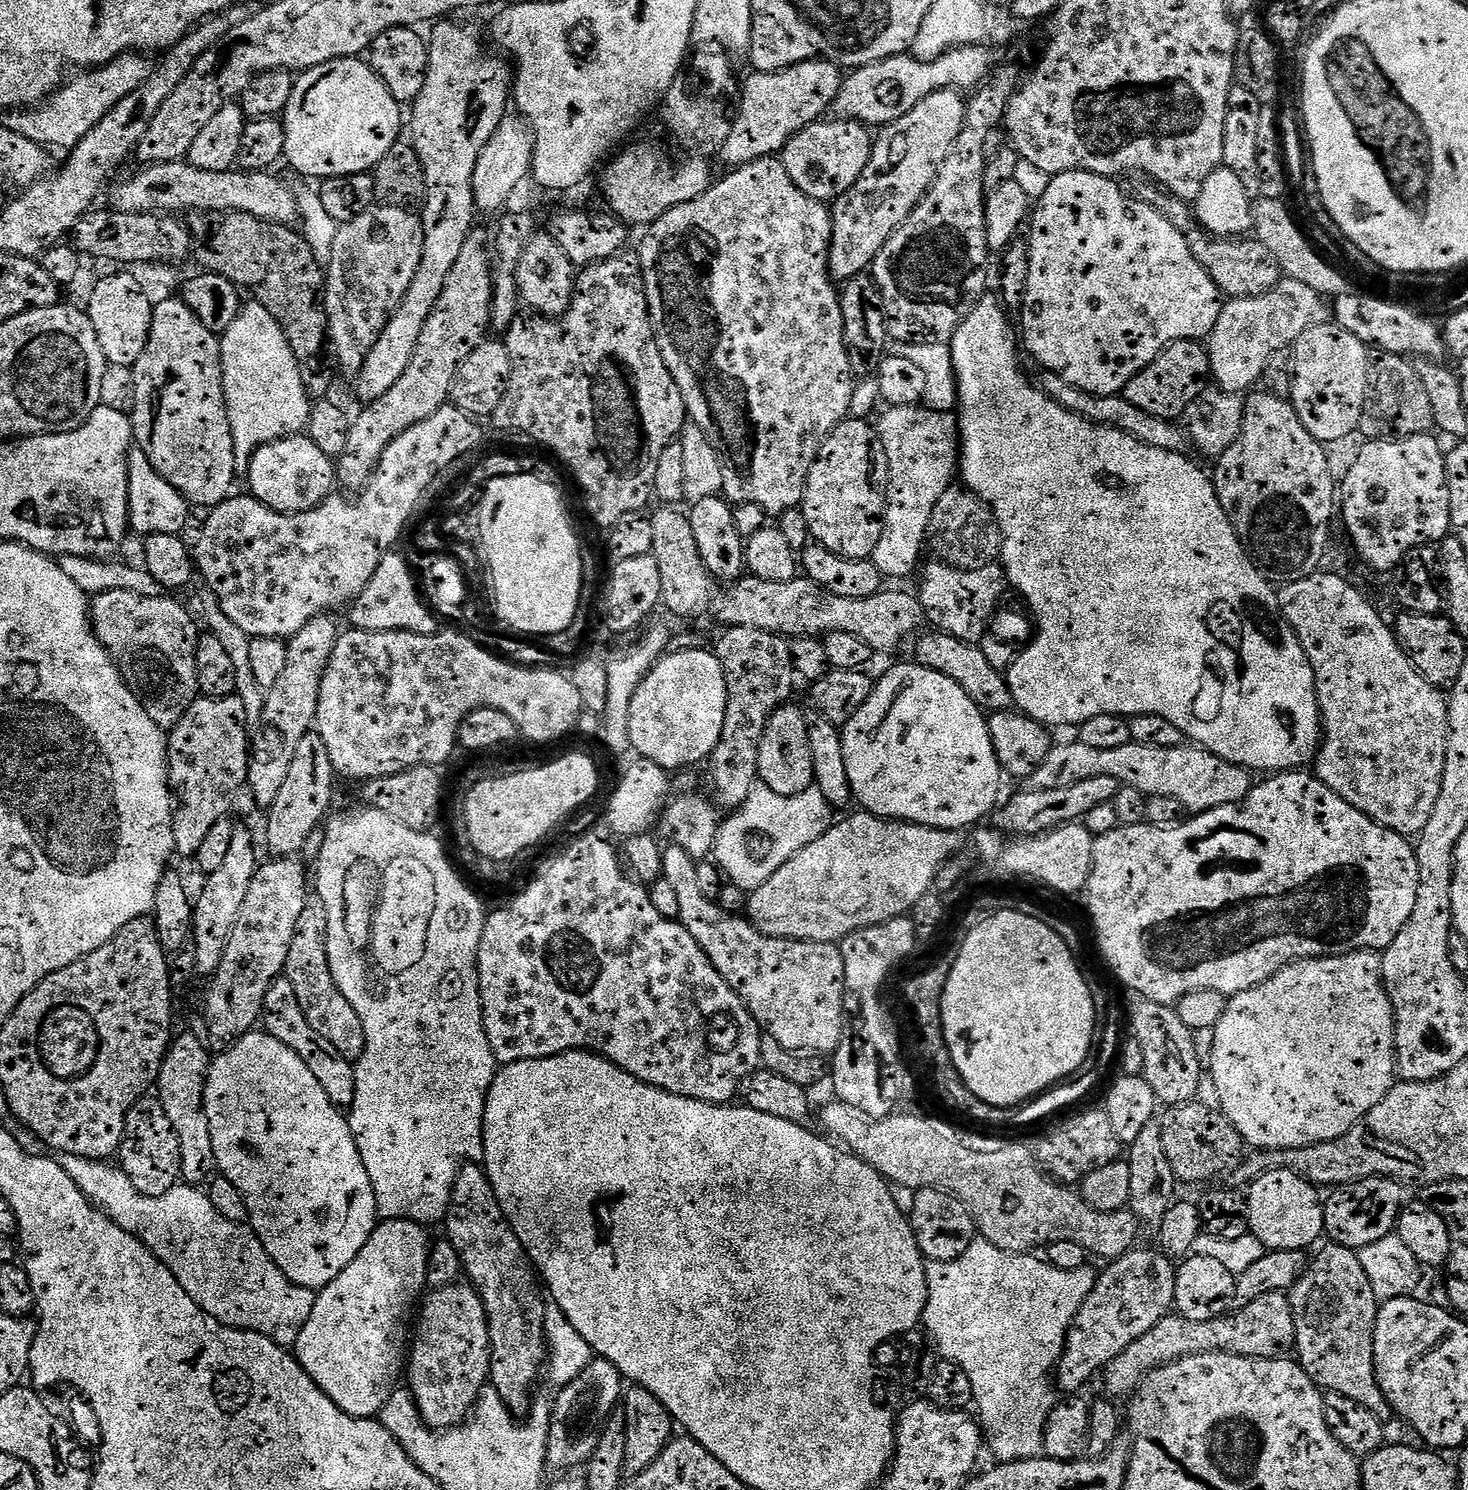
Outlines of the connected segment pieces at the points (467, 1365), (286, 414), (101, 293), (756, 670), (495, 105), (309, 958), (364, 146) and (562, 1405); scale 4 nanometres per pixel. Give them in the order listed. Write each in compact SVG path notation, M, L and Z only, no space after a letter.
M453 1282L445 1288L433 1288L423 1297L418 1308L420 1321L414 1324L414 1335L410 1340L410 1359L406 1364L406 1387L412 1394L412 1401L429 1428L443 1430L457 1428L468 1419L480 1391L490 1380L490 1330L488 1315L482 1306L482 1298L471 1283Z
M245 303L219 342L224 401L234 438L236 466L244 470L262 446L303 433L309 427L314 404L302 386L294 350L290 350L282 326L266 306Z
M116 270L113 276L104 276L92 288L86 311L98 334L98 346L113 369L131 369L142 358L150 338L153 304L143 294L142 287L125 270Z
M725 627L720 641L714 645L718 662L722 666L722 674L726 678L726 718L722 722L722 734L718 738L718 746L714 746L710 757L712 764L712 788L716 791L716 800L727 810L735 810L746 802L752 787L758 783L758 746L762 734L766 730L768 720L777 708L783 708L793 699L792 687L798 683L795 669L792 668L791 646L782 636L776 636L766 630L753 628Z
M444 18L441 19L439 22L433 23L431 25L432 28L432 37L429 35L427 37L426 43L428 46L428 69L426 70L426 82L422 86L422 94L418 94L418 98L416 101L411 105L410 111L412 111L412 137L410 137L410 143L413 148L415 148L416 153L418 154L418 158L422 162L422 170L424 171L424 177L426 178L426 186L424 187L425 193L426 193L426 199L423 201L422 204L422 209L424 208L424 212L422 211L422 219L424 221L424 245L422 246L422 262L418 266L418 274L414 274L414 282L410 282L410 290L406 290L406 298L402 298L402 302L398 306L398 310L392 315L390 318L390 322L386 326L386 330L382 330L382 334L378 338L378 342L374 342L374 350L370 350L370 354L366 358L366 362L362 364L362 370L359 372L359 374L354 377L354 384L356 384L356 396L363 402L365 405L373 404L374 401L376 401L378 398L382 398L382 394L386 394L386 390L390 390L390 386L394 386L394 382L398 382L398 378L402 378L402 374L406 374L406 366L410 366L410 358L414 358L414 350L418 346L418 338L422 334L422 326L426 326L426 318L430 318L430 310L434 310L434 306L438 302L438 298L440 295L442 295L442 286L446 286L446 277L450 274L450 269L454 266L454 261L457 260L458 258L458 253L462 251L462 246L466 246L466 238L473 232L474 230L474 225L472 224L476 220L476 216L478 216L478 209L476 207L476 202L475 202L475 194L474 194L474 170L476 165L478 165L478 158L479 155L482 154L483 148L486 146L488 142L490 142L492 136L495 136L496 132L499 130L499 126L504 120L504 117L509 115L510 112L510 97L513 95L514 92L514 68L511 63L503 55L500 54L495 54L496 56L491 56L490 53L484 52L484 44L482 41L480 41L480 36L478 33L475 32L474 29L472 28L467 28L466 25L464 24L455 24L455 19L452 18Z
M309 895L302 915L298 918L298 926L294 926L294 942L290 942L290 954L286 958L284 976L294 986L299 1005L302 1006L310 1025L314 1026L327 1041L332 1042L340 1054L355 1062L364 1053L366 1046L362 1018L358 1018L354 1006L350 1006L342 990L334 982L334 974L330 974L330 958L326 954L327 941L326 906L320 901L319 896Z
M360 58L331 60L322 66L314 66L295 77L293 93L282 113L285 128L283 159L304 178L316 177L321 181L336 176L371 173L386 154L401 139L400 112L402 105L386 90L386 86L372 69L371 63Z
M594 1358L572 1382L561 1387L556 1400L551 1401L552 1421L548 1435L547 1467L576 1470L587 1465L600 1441L600 1434L608 1415L617 1411L622 1400L622 1377L609 1360Z

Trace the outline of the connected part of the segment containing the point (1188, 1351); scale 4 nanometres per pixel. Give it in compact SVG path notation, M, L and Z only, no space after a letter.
M1285 1293L1262 1294L1262 1298L1254 1298L1254 1302L1241 1304L1235 1310L1206 1322L1190 1322L1179 1314L1166 1315L1152 1330L1127 1346L1122 1354L1104 1367L1102 1378L1105 1386L1113 1392L1113 1397L1127 1397L1139 1388L1141 1380L1154 1369L1181 1360L1184 1356L1199 1356L1202 1352L1225 1352L1255 1360L1275 1360L1293 1351L1296 1327Z

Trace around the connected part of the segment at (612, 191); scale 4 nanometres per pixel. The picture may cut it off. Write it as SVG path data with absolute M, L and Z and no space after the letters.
M636 144L633 148L627 148L603 169L604 200L609 204L607 207L611 215L625 225L652 224L674 206L682 206L694 198L704 196L714 183L707 159L688 158L685 164L676 165L674 161L668 160L662 149L652 144Z

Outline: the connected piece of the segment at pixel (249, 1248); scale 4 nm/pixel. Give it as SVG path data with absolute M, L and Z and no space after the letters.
M65 1152L59 1153L58 1159L62 1170L70 1174L82 1194L86 1194L86 1198L101 1212L106 1213L118 1226L122 1226L122 1230L126 1230L131 1236L137 1236L167 1266L170 1274L178 1278L182 1290L186 1290L186 1294L190 1294L190 1298L194 1298L194 1302L198 1302L198 1306L202 1306L206 1314L231 1328L262 1334L276 1344L295 1345L298 1334L302 1334L302 1326L306 1326L306 1318L310 1318L310 1310L314 1310L316 1292L290 1282L290 1278L282 1274L270 1254L266 1254L262 1242L251 1227L247 1223L224 1218L214 1208L207 1191L179 1182L158 1197L141 1196L124 1169L115 1163L112 1165L112 1162L103 1160L78 1158Z

